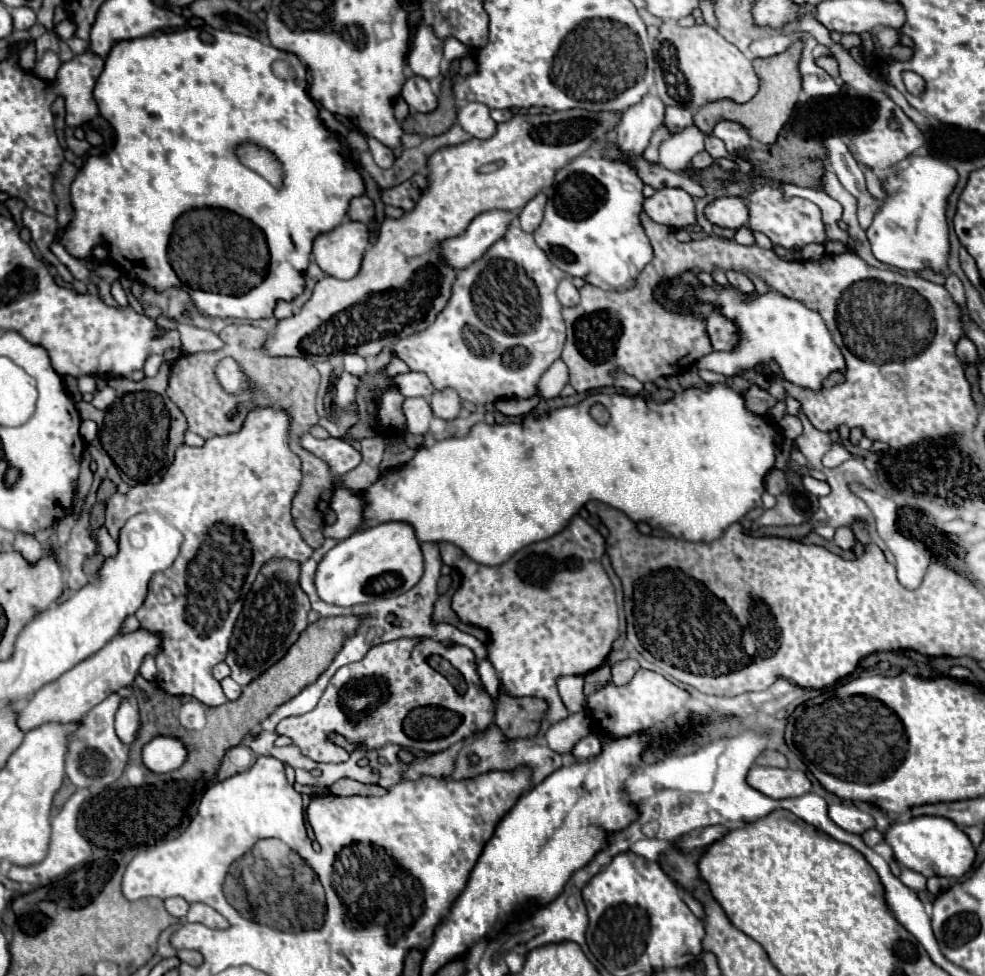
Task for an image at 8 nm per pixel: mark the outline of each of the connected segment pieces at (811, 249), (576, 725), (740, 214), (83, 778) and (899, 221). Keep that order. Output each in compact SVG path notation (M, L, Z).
M810 244L802 249L802 259L808 259L813 261L818 261L824 257L826 250L823 244Z
M580 711L580 713L568 715L566 719L562 719L558 723L552 723L544 737L552 751L556 751L560 755L568 755L572 751L574 743L586 735L590 735L590 721L588 721L586 713Z
M718 197L706 207L706 217L714 225L740 229L748 223L748 205L744 197Z
M112 693L102 703L98 703L94 709L90 709L82 721L80 727L68 737L68 751L66 751L66 775L68 779L78 787L106 787L114 783L126 767L128 761L128 747L118 739L114 731L114 715L118 711L120 695Z
M912 155L906 167L894 167L882 179L882 189L888 197L876 211L872 225L866 229L874 257L904 271L930 269L934 273L944 273L950 253L946 207L956 183L958 171L932 155Z

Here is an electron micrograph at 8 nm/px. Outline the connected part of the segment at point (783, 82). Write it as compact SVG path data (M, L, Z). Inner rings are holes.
M794 41L784 53L778 53L778 55L772 55L766 59L754 59L754 71L760 77L760 91L750 99L750 103L744 103L744 105L736 105L730 101L708 103L706 107L702 107L702 111L696 113L694 125L704 135L710 135L718 121L740 123L752 139L756 139L764 145L772 145L776 141L780 129L784 127L784 123L790 119L792 109L802 91L802 79L800 79L800 71L798 71L798 59L800 59L802 47L804 47L802 41Z

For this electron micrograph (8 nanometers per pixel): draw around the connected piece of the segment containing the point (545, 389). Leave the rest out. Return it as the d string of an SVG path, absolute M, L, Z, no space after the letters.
M562 359L554 361L550 365L550 369L542 375L540 383L538 383L538 393L542 399L552 399L558 397L562 387L568 383L568 367L562 363Z

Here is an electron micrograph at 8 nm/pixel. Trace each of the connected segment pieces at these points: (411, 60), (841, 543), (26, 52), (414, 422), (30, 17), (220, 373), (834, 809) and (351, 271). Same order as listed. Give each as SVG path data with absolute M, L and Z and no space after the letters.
M420 25L410 53L408 53L408 67L414 75L420 75L424 79L434 79L440 75L440 61L442 61L442 49L444 41L436 37L434 29L428 25Z
M838 527L832 541L838 547L842 547L842 549L852 549L852 545L854 545L854 533L848 527Z
M28 41L26 47L20 51L20 65L28 71L34 69L34 63L36 63L36 49L34 49L34 41Z
M418 397L418 399L406 399L404 401L404 413L408 419L408 431L414 435L426 435L430 421L432 421L432 409L428 405L426 399Z
M16 7L10 11L14 29L30 29L36 23L36 13L30 7Z
M222 359L222 363L218 363L216 367L216 377L230 393L238 393L248 387L246 377L242 375L242 371L238 371L238 363L234 363L234 359Z
M838 803L838 805L832 805L830 811L828 811L830 819L842 827L844 831L850 831L850 833L856 833L856 835L862 835L864 831L872 829L876 823L874 823L874 817L856 807L856 805L850 805L850 803Z
M346 221L314 237L312 255L318 267L336 279L352 279L362 263L370 231L360 221Z

